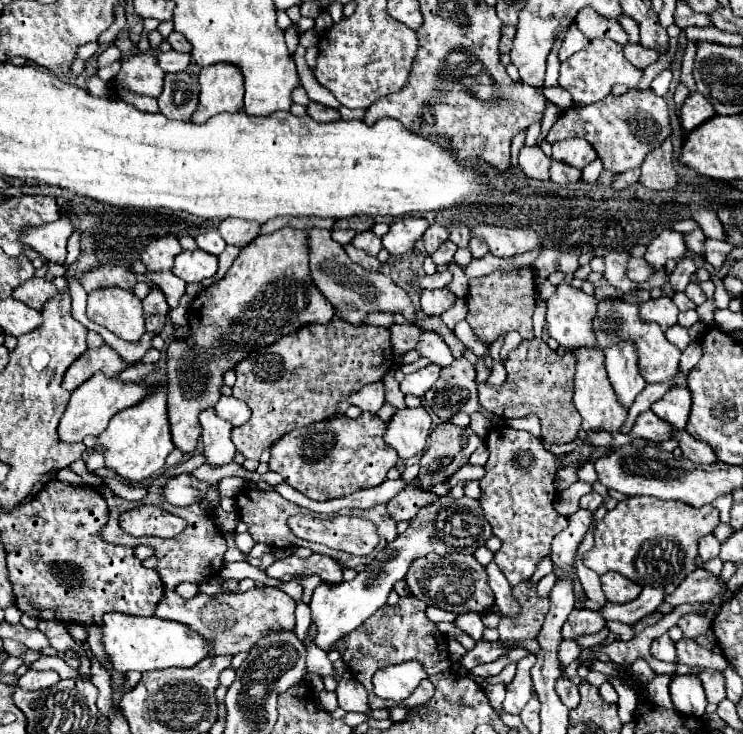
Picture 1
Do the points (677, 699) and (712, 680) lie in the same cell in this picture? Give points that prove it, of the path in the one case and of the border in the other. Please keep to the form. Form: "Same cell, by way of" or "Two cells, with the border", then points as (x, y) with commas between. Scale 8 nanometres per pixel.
Two cells, with the border (697, 674), (700, 678), (700, 681), (702, 682), (702, 687), (705, 691), (707, 703)

